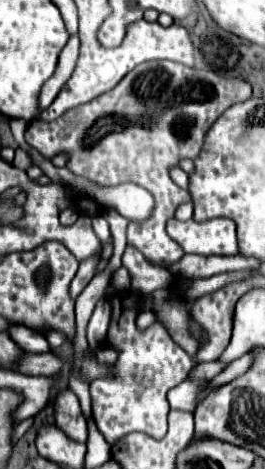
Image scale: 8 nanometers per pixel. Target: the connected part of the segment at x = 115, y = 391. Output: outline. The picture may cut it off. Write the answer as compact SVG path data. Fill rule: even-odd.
M120 291L110 295L114 319L110 323L110 335L106 345L112 345L120 351L118 361L114 365L114 377L97 379L90 383L90 397L92 417L104 435L104 439L114 445L128 433L142 431L150 437L160 439L166 435L166 417L170 405L166 401L168 389L182 383L194 366L194 361L188 353L170 339L170 333L156 321L146 331L136 329L136 315L138 315L138 295L134 291ZM171 377L171 379L162 379Z

